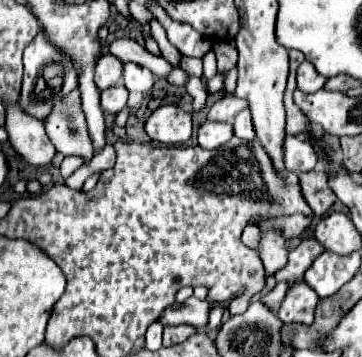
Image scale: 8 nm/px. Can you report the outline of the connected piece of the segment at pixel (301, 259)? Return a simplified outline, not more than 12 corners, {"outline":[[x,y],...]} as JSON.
{"outline":[[315,238],[303,240],[289,252],[285,268],[275,273],[289,284],[303,280],[303,272],[325,248]]}

